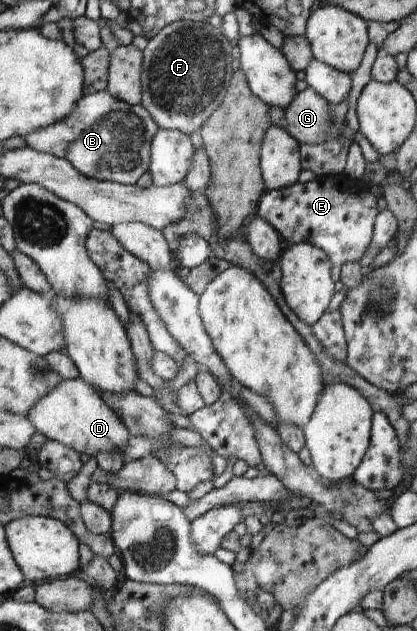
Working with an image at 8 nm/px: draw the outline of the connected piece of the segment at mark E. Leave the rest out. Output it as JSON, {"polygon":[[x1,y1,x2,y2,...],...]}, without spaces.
{"polygon":[[320,176,315,181,268,191,261,198,259,216,264,217,290,244,309,242,330,255,333,265,361,261,368,253,375,227,377,197,369,192,355,193,347,187,346,178]]}

